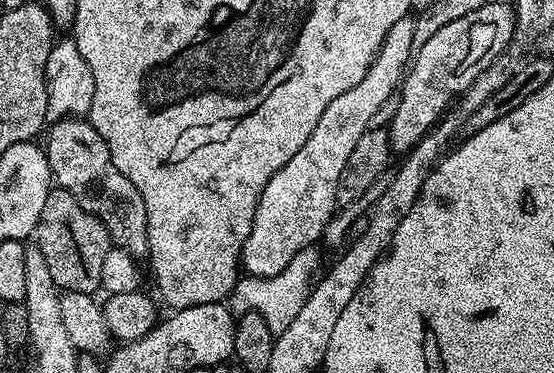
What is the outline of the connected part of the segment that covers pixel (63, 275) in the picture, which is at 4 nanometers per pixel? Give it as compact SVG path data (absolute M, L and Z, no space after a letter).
M53 188L46 196L46 205L42 208L42 216L38 216L38 224L34 235L34 245L46 256L46 268L50 268L50 276L54 276L54 284L61 292L78 292L95 295L100 290L102 280L102 264L106 261L106 252L113 249L112 237L106 232L102 220L98 220L68 190Z

